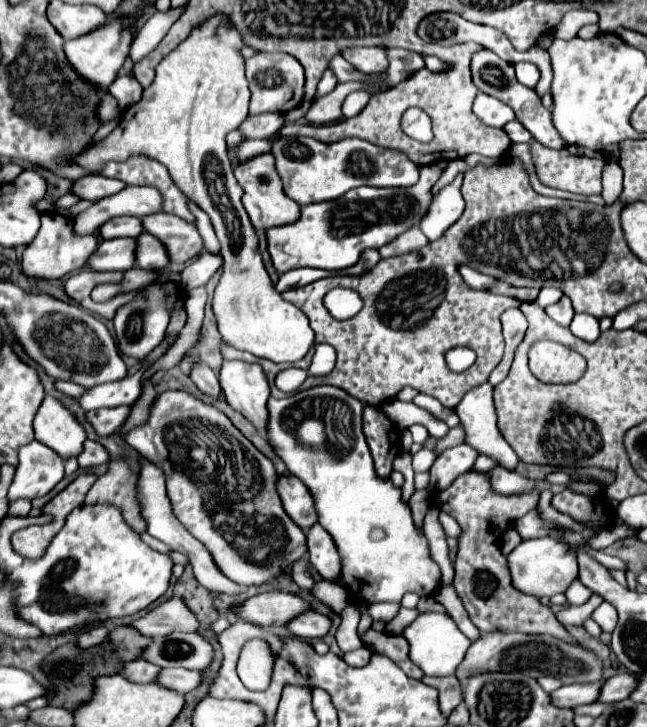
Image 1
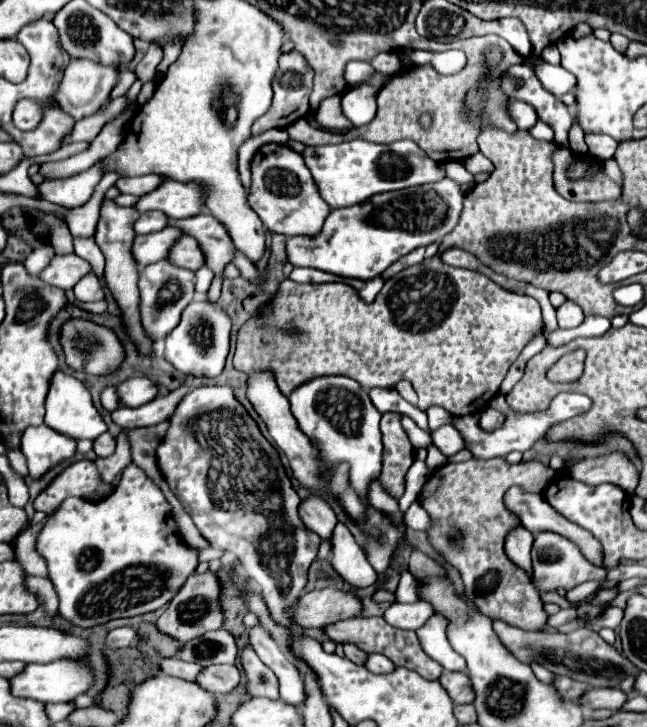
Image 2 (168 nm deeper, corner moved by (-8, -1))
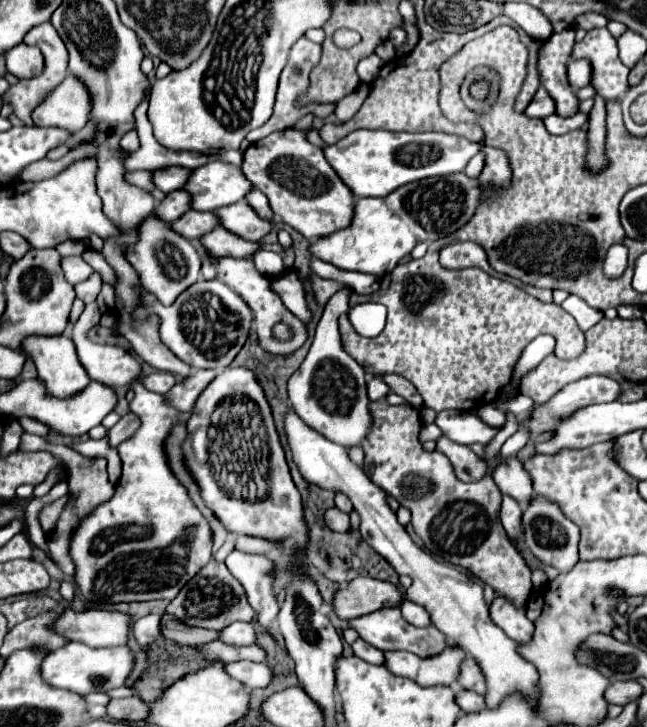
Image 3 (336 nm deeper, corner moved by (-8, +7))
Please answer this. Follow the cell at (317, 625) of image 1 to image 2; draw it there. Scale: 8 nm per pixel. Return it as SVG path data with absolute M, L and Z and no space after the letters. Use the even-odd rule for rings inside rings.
M358 616L358 618L350 618L350 620L342 620L342 622L330 624L330 626L324 628L324 630L326 630L328 638L332 638L334 642L356 644L358 648L362 648L362 650L368 652L368 654L372 654L372 652L384 654L384 656L388 656L396 666L414 670L414 672L418 672L420 676L424 676L424 678L428 678L428 680L438 680L440 674L442 674L442 670L444 670L438 662L434 662L432 658L426 656L426 652L422 650L420 642L418 642L416 632L394 628L394 626L390 626L390 624L388 624L384 618L380 618L380 616L372 616L372 618Z

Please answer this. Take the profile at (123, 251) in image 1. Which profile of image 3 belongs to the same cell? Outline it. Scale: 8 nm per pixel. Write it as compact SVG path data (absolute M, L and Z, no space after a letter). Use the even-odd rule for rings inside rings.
M190 210L188 214L172 222L172 230L180 232L180 236L184 236L186 240L200 238L206 232L210 232L214 226L218 226L218 222L212 212L196 212L196 210Z

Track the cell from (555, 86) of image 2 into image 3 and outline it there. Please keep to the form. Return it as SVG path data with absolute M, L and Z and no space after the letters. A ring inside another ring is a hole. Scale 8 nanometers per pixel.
M570 60L568 62L568 82L572 82L572 88L582 88L590 84L590 62L588 60Z

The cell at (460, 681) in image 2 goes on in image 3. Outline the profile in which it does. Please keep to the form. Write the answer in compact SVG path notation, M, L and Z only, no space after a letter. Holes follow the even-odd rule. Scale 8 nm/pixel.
M466 656L464 664L460 664L460 676L456 678L456 684L464 690L484 694L484 676L472 656Z

